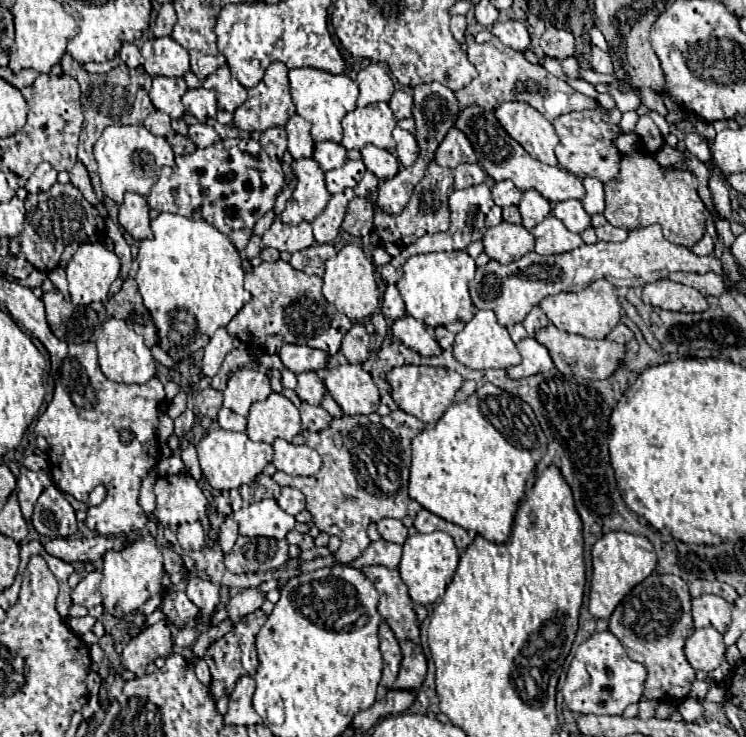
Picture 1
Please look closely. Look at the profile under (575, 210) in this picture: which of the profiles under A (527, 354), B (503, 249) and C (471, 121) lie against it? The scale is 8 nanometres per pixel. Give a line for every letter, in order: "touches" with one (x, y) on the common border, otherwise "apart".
A: apart
B: apart
C: touches (567, 200)

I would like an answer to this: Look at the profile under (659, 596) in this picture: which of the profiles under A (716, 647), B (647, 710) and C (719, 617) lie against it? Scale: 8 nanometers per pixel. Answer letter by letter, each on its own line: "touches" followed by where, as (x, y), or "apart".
A: touches (684, 651)
B: touches (650, 698)
C: touches (691, 614)

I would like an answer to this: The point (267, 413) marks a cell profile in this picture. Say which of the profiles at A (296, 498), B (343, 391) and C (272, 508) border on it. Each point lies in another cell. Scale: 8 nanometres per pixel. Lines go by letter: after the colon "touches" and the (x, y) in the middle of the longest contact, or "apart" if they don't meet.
A: apart
B: apart
C: apart

